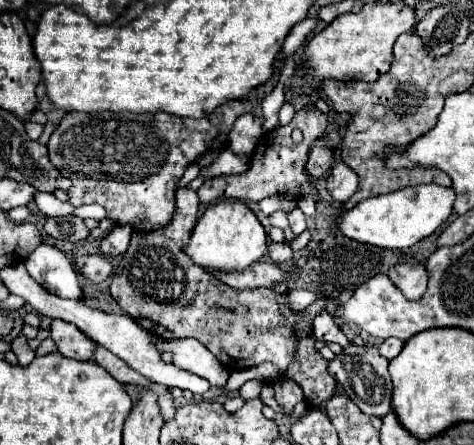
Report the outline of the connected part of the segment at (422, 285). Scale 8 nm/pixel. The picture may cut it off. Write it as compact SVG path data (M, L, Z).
M397 263L387 275L409 299L419 299L427 289L427 271L421 263Z

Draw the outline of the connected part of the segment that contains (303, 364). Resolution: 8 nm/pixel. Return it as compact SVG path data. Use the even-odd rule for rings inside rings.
M181 187L177 189L175 199L175 213L167 227L131 235L129 253L125 251L113 273L111 297L151 335L163 341L193 337L231 371L249 369L263 361L275 363L281 373L303 387L309 407L323 407L323 403L333 397L337 385L327 371L327 359L315 351L313 319L317 309L325 309L323 301L317 299L315 305L303 313L295 313L291 311L285 293L265 287L235 291L215 281L185 253L199 211L197 192ZM217 291L223 291L223 301L239 301L239 311L213 305L211 301L217 301L219 297Z

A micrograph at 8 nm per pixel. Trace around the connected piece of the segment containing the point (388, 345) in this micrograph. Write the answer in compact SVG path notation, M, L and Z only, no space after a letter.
M391 337L391 339L387 339L387 341L383 341L381 345L379 345L379 351L381 351L381 355L385 357L385 359L395 359L399 353L401 353L401 349L403 349L403 341L401 339L395 339L395 337Z

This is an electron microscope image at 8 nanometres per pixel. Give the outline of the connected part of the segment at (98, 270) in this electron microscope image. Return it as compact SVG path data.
M85 255L85 257L79 257L75 267L91 283L105 281L111 275L111 269L113 269L111 259L105 257L105 255Z

